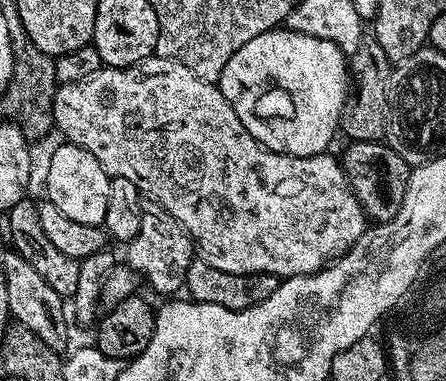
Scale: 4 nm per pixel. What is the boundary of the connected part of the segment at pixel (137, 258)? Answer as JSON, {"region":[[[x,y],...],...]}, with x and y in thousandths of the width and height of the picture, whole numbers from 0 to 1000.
{"region":[[[327,525],[321,538],[316,583],[312,585],[312,612],[303,617],[303,627],[287,635],[289,675],[285,693],[305,709],[309,724],[325,735],[357,769],[379,769],[370,774],[388,774],[397,759],[406,759],[415,745],[417,717],[428,701],[428,690],[437,682],[437,646],[433,630],[426,627],[422,606],[395,580],[381,559],[363,538],[354,538],[350,528]]]}

